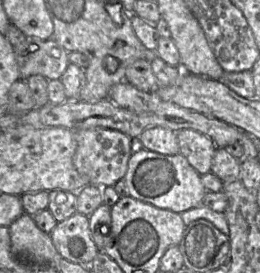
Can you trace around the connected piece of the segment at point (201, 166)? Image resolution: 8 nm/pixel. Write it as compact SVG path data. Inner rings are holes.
M182 129L176 132L179 153L200 174L211 171L212 160L217 146L204 134L191 129Z

